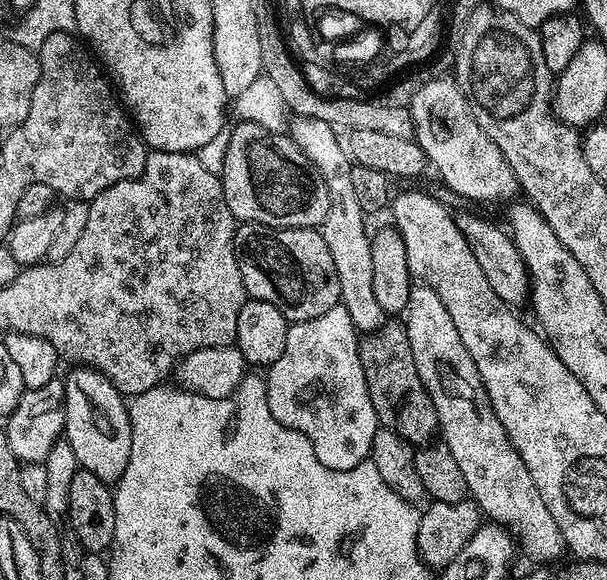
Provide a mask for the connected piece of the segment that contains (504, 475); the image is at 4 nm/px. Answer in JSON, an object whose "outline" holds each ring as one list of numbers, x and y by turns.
{"outline":[[417,284,410,291,407,317,410,351,418,367,418,379,422,379,422,387,426,387,434,403,439,436,462,471,467,496,476,502,489,522,504,526,518,539,519,548,532,563,559,562,559,557,566,553,562,531,558,531,558,523,554,523,554,515,550,515,542,491,538,491,530,471,526,471,526,463,522,463,492,410,478,367,474,367,466,343,458,336,450,311,446,311,433,289]]}

